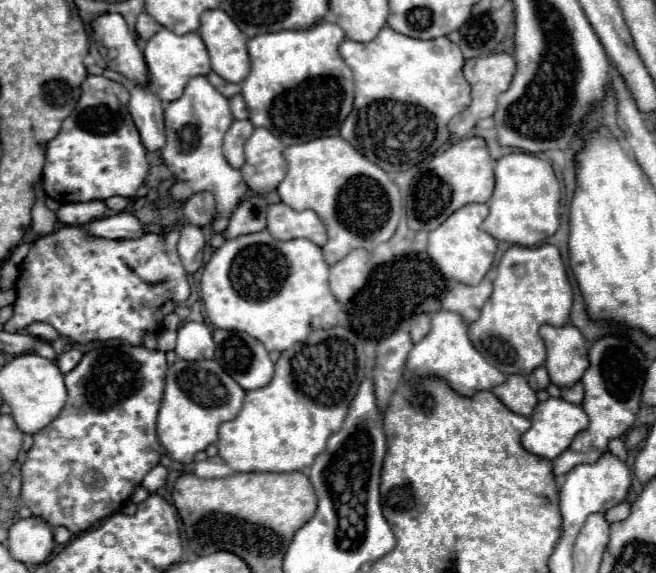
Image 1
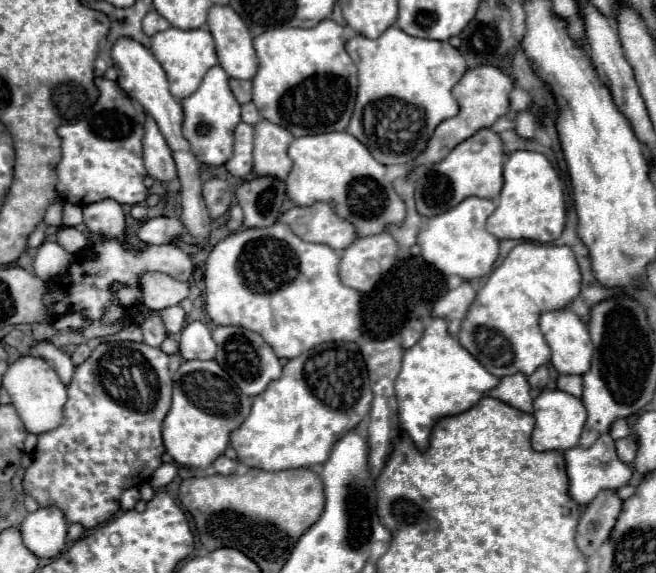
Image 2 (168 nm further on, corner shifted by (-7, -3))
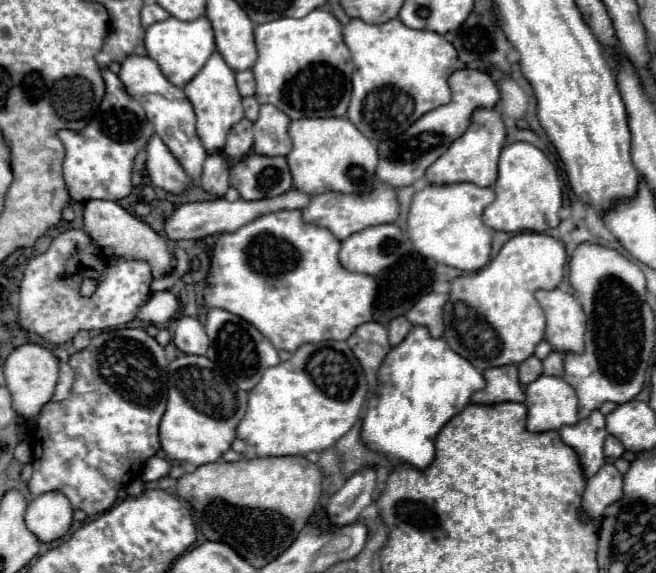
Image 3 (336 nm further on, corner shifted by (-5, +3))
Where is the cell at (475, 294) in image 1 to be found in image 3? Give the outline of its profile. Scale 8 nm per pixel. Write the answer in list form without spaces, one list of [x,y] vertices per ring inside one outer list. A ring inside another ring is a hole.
[[[425,294],[425,296],[419,300],[419,304],[415,304],[415,306],[405,314],[405,318],[407,318],[413,326],[427,326],[431,338],[441,338],[441,334],[443,334],[443,312],[441,312],[441,308],[443,308],[443,306],[445,306],[445,294]]]

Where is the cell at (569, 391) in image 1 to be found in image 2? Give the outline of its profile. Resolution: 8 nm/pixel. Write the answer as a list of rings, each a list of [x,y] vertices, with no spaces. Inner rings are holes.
[[[559,376],[557,386],[559,386],[563,392],[573,394],[573,396],[577,396],[577,398],[581,398],[581,394],[583,394],[583,378],[581,378],[581,376]]]

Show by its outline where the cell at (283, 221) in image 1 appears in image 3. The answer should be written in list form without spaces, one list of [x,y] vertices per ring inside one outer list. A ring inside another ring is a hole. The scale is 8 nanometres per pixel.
[[[375,186],[371,192],[365,194],[325,192],[321,196],[315,196],[313,204],[309,204],[309,208],[303,208],[303,212],[305,212],[305,220],[313,224],[321,224],[323,228],[329,228],[339,240],[345,240],[347,236],[363,228],[395,222],[399,218],[399,200],[397,200],[397,192],[391,186]]]

